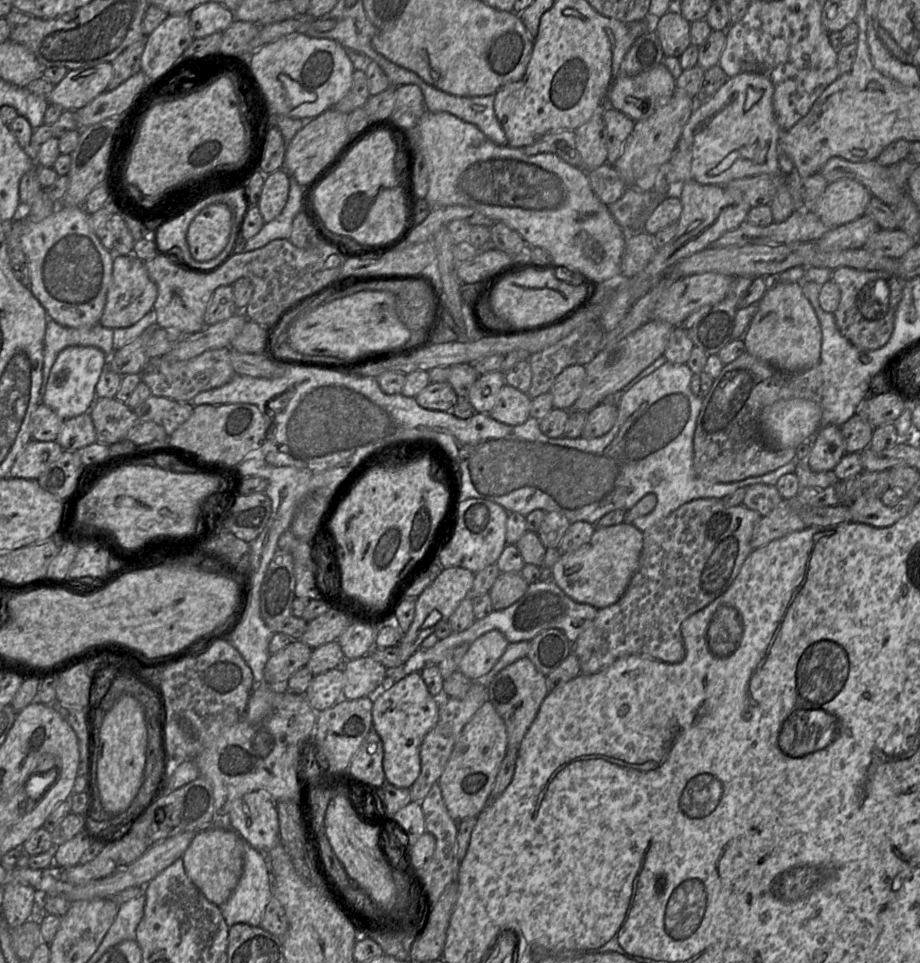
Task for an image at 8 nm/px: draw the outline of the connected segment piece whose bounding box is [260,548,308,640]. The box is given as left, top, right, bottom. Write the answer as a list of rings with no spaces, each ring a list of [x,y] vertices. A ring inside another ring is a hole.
[[[277,548],[269,563],[260,588],[260,612],[265,624],[274,633],[284,633],[292,640],[299,640],[308,622],[302,617],[293,616],[291,606],[294,598],[296,598],[296,596],[292,554]]]

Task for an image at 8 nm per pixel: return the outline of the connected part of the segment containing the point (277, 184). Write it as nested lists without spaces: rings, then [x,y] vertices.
[[[279,169],[265,178],[261,197],[257,206],[264,222],[270,222],[283,210],[289,193],[289,174]]]

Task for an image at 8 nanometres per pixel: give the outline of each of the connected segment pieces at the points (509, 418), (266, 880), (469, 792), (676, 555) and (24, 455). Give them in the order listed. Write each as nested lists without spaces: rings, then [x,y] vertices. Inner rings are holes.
[[[505,384],[495,402],[495,406],[489,415],[498,422],[510,426],[518,426],[525,423],[530,417],[532,399],[528,393]]]
[[[244,841],[242,875],[229,899],[220,907],[229,927],[237,923],[260,926],[272,897],[267,857]]]
[[[487,700],[464,726],[438,780],[446,809],[457,823],[457,828],[458,822],[467,817],[478,817],[489,804],[489,796],[506,755],[507,746],[505,722],[491,701]]]
[[[704,498],[683,504],[668,517],[644,531],[639,568],[626,592],[616,603],[599,609],[593,622],[573,644],[573,653],[579,659],[581,674],[596,674],[628,655],[649,657],[667,663],[681,661],[685,655],[682,622],[708,606],[733,584],[753,550],[751,538],[761,518],[758,512],[743,505],[728,507],[721,499]]]
[[[31,439],[17,456],[11,471],[12,478],[38,479],[56,461],[63,448],[56,441]]]

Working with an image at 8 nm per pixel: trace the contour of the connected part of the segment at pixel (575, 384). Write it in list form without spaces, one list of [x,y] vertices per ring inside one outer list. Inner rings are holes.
[[[584,365],[566,367],[555,379],[550,389],[553,407],[573,410],[574,403],[581,394],[586,376]]]

